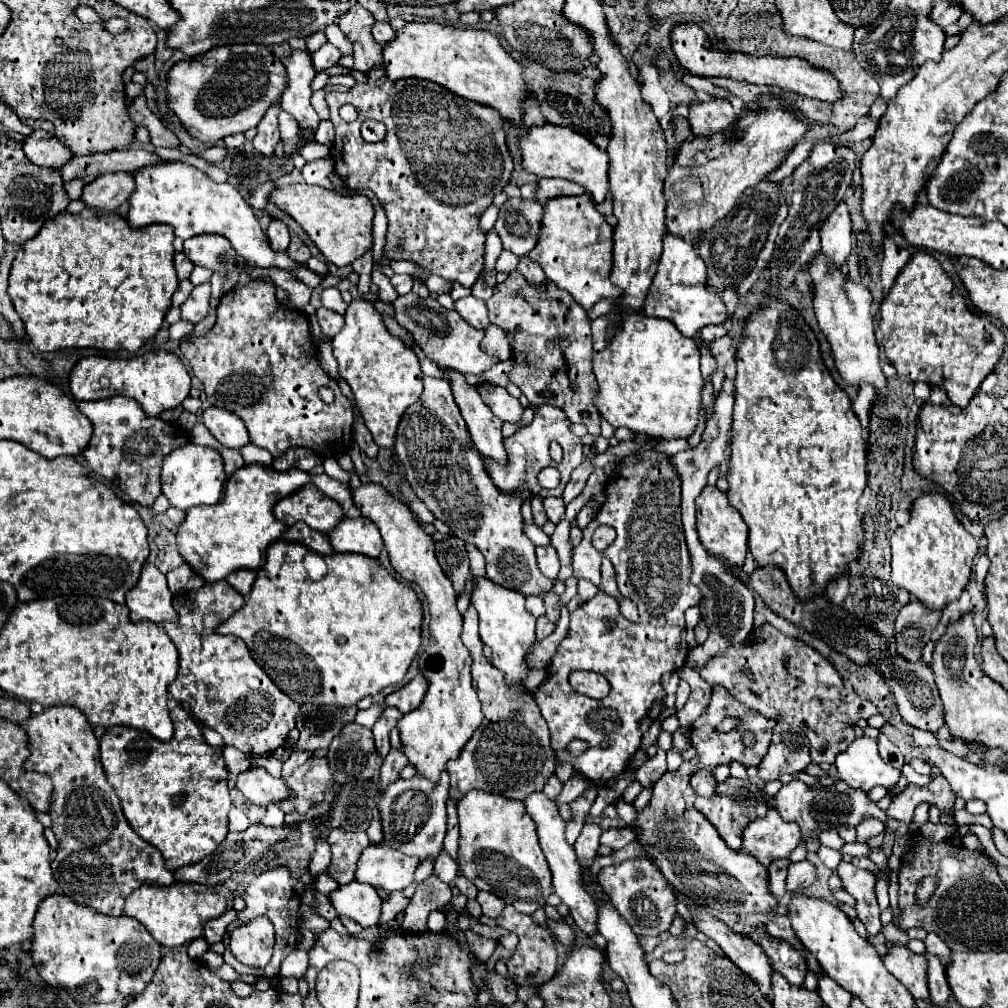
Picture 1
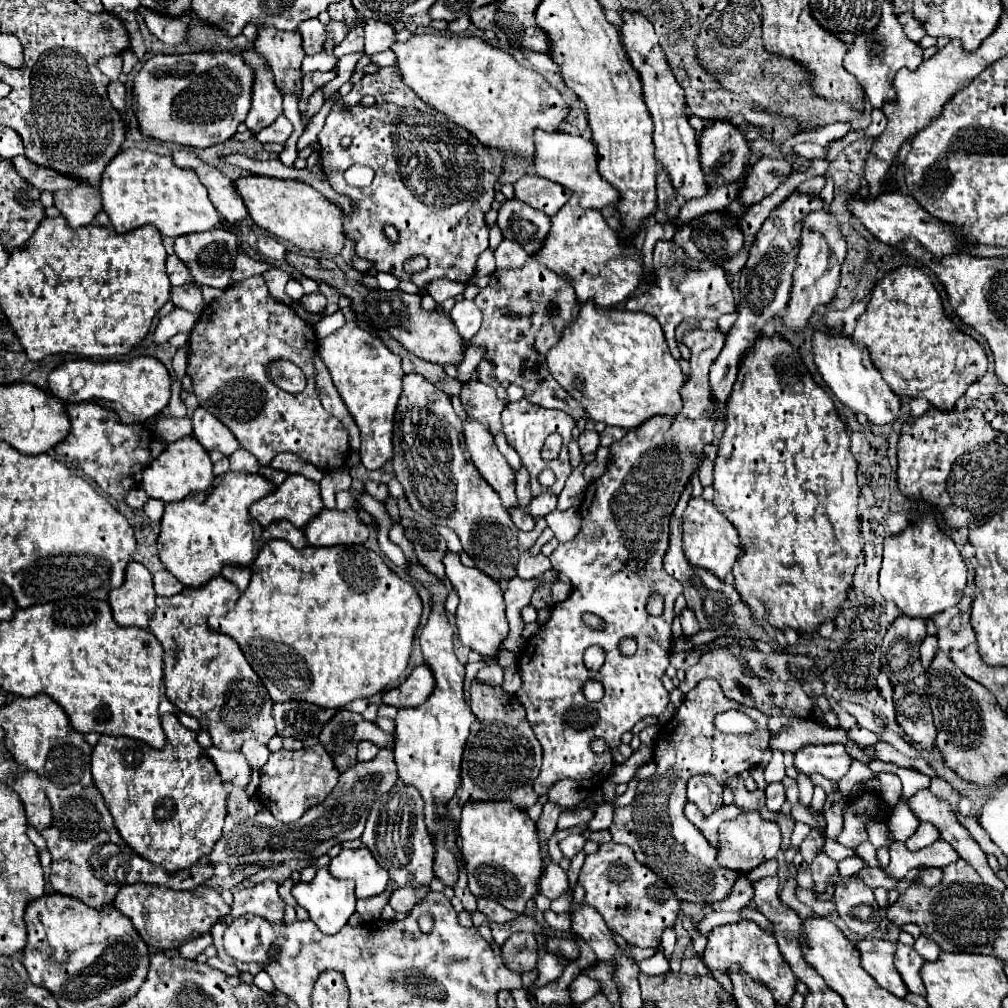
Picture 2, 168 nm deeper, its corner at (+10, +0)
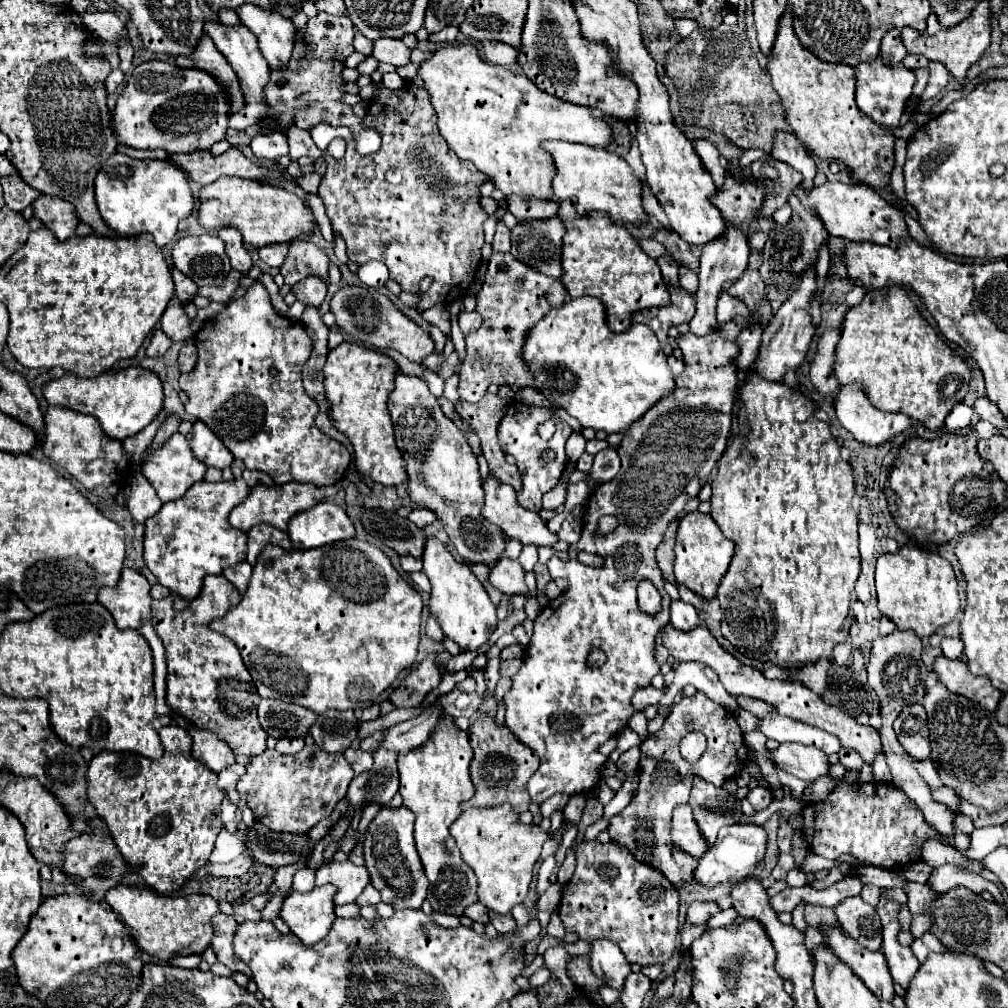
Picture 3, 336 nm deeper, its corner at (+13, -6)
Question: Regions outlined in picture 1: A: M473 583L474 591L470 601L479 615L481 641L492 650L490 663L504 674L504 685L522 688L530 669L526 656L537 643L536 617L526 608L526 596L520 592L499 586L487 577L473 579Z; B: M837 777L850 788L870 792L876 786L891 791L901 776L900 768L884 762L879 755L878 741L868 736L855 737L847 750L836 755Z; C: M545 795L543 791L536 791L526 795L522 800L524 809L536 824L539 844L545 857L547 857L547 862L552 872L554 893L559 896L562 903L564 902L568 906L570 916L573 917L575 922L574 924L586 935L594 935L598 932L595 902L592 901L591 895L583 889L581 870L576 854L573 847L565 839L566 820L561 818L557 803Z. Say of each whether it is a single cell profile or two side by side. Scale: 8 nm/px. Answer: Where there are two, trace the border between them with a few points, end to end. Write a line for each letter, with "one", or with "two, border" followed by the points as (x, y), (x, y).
A: one
B: one
C: one

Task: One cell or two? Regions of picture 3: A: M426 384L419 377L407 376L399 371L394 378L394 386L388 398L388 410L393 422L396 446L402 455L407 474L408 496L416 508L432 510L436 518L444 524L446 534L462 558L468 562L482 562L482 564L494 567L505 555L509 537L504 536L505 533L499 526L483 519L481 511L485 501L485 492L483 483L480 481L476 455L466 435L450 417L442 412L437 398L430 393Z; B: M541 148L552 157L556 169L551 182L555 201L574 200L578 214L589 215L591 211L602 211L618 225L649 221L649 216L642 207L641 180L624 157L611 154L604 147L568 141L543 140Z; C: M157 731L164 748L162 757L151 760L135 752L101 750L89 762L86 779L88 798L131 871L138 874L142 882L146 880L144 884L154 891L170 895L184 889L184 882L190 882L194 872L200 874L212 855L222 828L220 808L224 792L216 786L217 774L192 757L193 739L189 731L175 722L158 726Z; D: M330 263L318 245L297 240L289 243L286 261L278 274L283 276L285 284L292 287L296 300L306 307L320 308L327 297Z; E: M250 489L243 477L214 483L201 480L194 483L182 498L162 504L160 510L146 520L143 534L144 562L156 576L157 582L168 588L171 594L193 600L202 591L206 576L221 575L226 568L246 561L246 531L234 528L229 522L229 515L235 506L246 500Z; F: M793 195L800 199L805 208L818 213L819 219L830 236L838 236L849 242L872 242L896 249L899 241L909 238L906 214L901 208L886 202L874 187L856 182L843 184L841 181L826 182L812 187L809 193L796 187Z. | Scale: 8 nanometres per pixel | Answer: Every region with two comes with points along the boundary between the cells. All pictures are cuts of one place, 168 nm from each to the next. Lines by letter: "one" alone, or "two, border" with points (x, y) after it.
A: one
B: one
C: one
D: two, border (327, 283), (319, 276), (310, 275), (298, 280), (291, 286)
E: one
F: one

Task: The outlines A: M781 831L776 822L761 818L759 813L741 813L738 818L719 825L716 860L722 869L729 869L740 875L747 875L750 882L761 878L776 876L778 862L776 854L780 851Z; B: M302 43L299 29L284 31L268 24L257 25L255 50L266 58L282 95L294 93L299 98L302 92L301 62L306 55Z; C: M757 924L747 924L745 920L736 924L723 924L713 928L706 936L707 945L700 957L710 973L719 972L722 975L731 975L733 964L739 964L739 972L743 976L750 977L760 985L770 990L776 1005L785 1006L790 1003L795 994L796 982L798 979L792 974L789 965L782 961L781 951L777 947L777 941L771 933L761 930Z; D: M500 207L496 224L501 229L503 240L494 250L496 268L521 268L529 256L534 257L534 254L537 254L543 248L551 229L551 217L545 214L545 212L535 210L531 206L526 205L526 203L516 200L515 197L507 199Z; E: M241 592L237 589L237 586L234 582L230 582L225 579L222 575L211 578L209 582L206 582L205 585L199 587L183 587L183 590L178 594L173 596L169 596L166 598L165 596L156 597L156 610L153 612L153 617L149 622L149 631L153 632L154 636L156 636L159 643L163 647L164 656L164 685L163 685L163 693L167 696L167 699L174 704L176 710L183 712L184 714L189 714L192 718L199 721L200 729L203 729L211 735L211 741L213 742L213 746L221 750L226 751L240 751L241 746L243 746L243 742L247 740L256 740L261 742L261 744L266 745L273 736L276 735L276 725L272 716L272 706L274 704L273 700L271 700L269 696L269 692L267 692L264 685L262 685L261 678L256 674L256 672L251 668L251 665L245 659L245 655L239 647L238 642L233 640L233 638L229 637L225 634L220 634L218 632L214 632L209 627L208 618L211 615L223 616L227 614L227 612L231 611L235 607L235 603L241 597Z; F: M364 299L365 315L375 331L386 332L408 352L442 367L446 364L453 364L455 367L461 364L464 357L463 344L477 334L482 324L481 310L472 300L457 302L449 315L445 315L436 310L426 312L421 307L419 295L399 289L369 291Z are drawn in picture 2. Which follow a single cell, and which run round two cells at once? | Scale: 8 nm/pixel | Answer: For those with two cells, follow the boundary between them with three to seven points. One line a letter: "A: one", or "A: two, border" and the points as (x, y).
A: two, border (774, 859), (772, 857), (762, 861), (747, 874)
B: one
C: one
D: two, border (503, 237), (516, 241), (528, 256)
E: one
F: two, border (449, 314), (452, 324), (464, 342)

